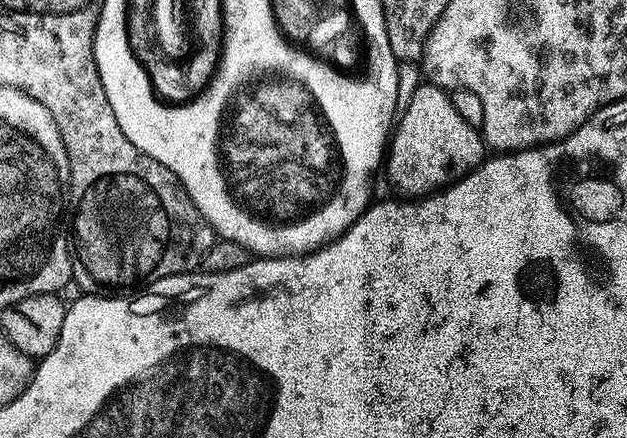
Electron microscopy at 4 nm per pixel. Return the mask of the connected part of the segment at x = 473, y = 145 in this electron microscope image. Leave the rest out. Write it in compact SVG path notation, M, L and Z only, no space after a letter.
M422 82L397 117L384 172L406 195L403 197L426 198L473 172L487 152L481 131L460 118L456 106L450 101L450 92L436 84Z

